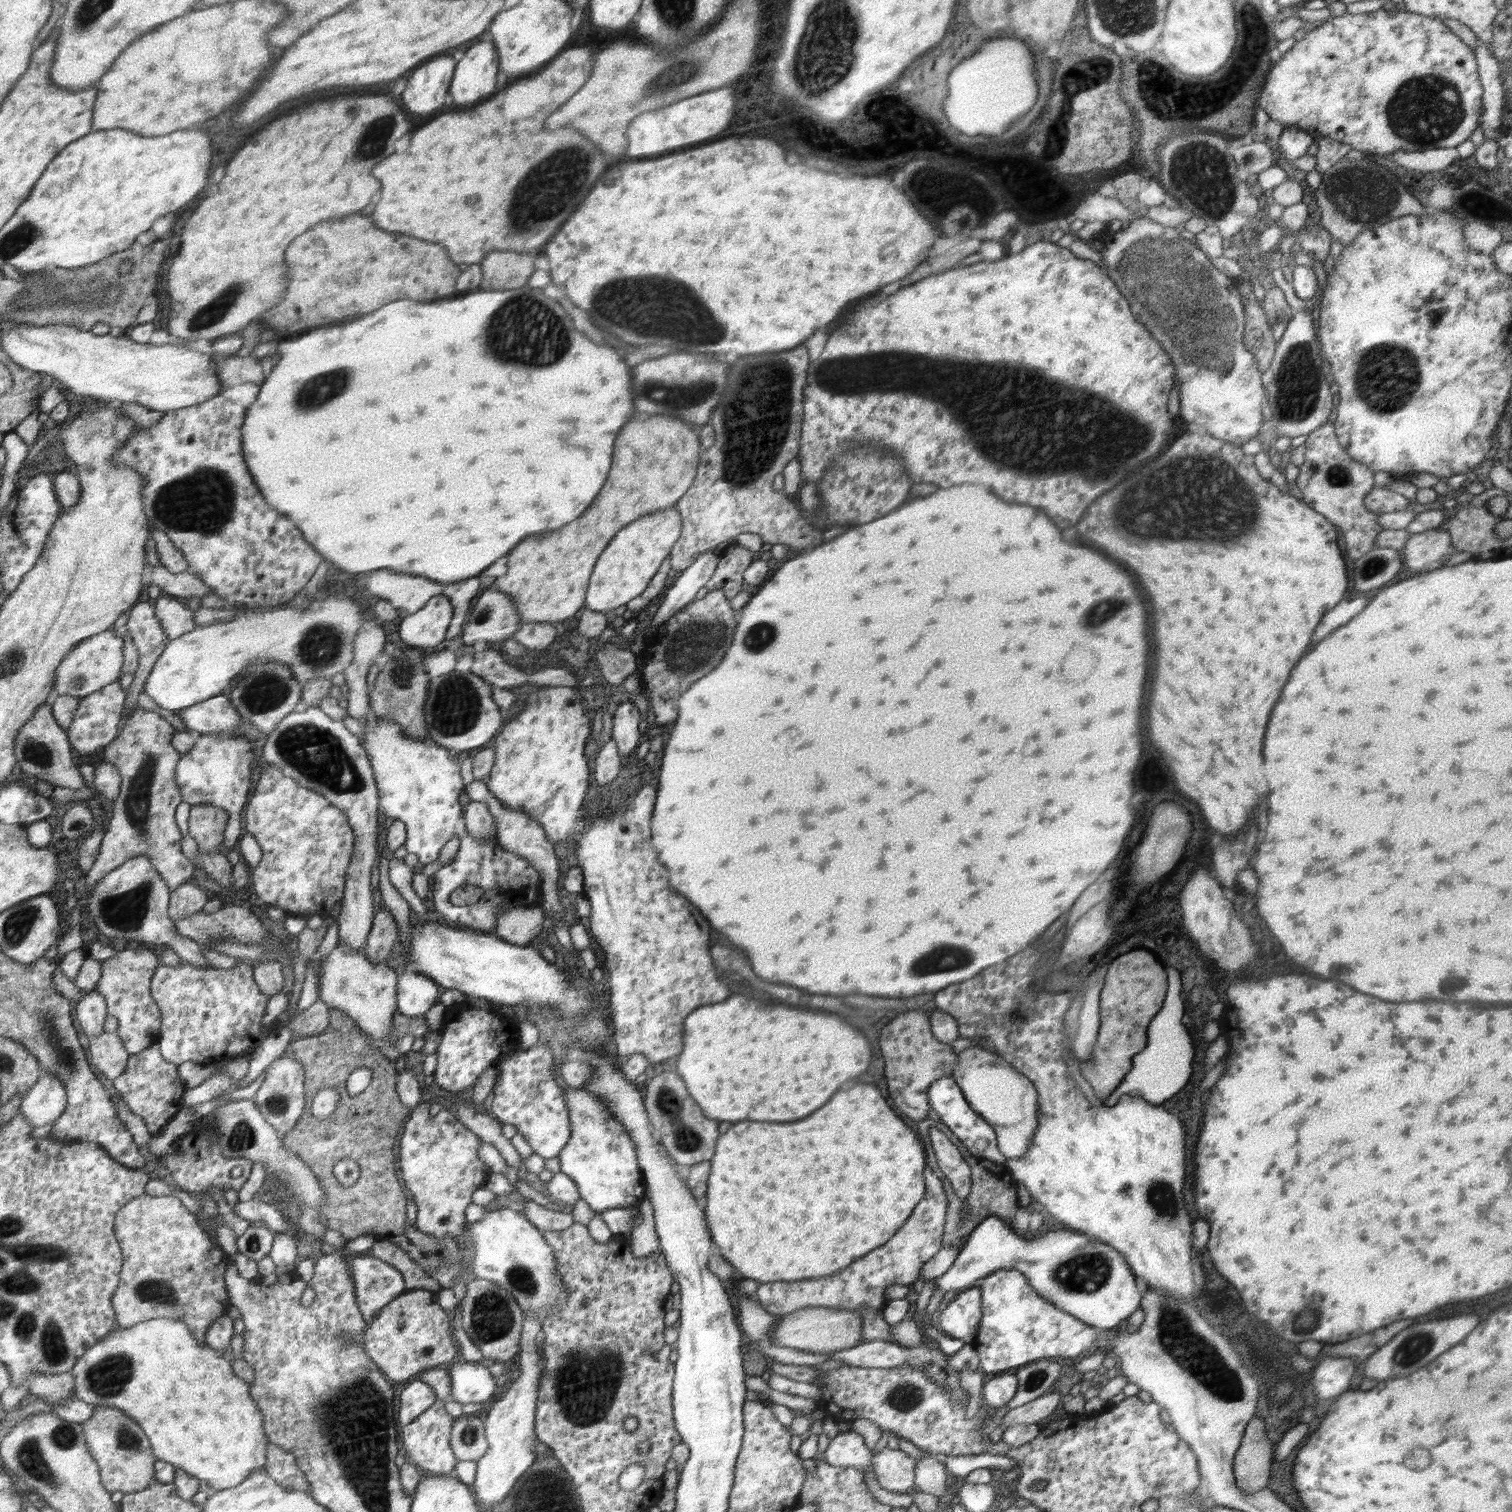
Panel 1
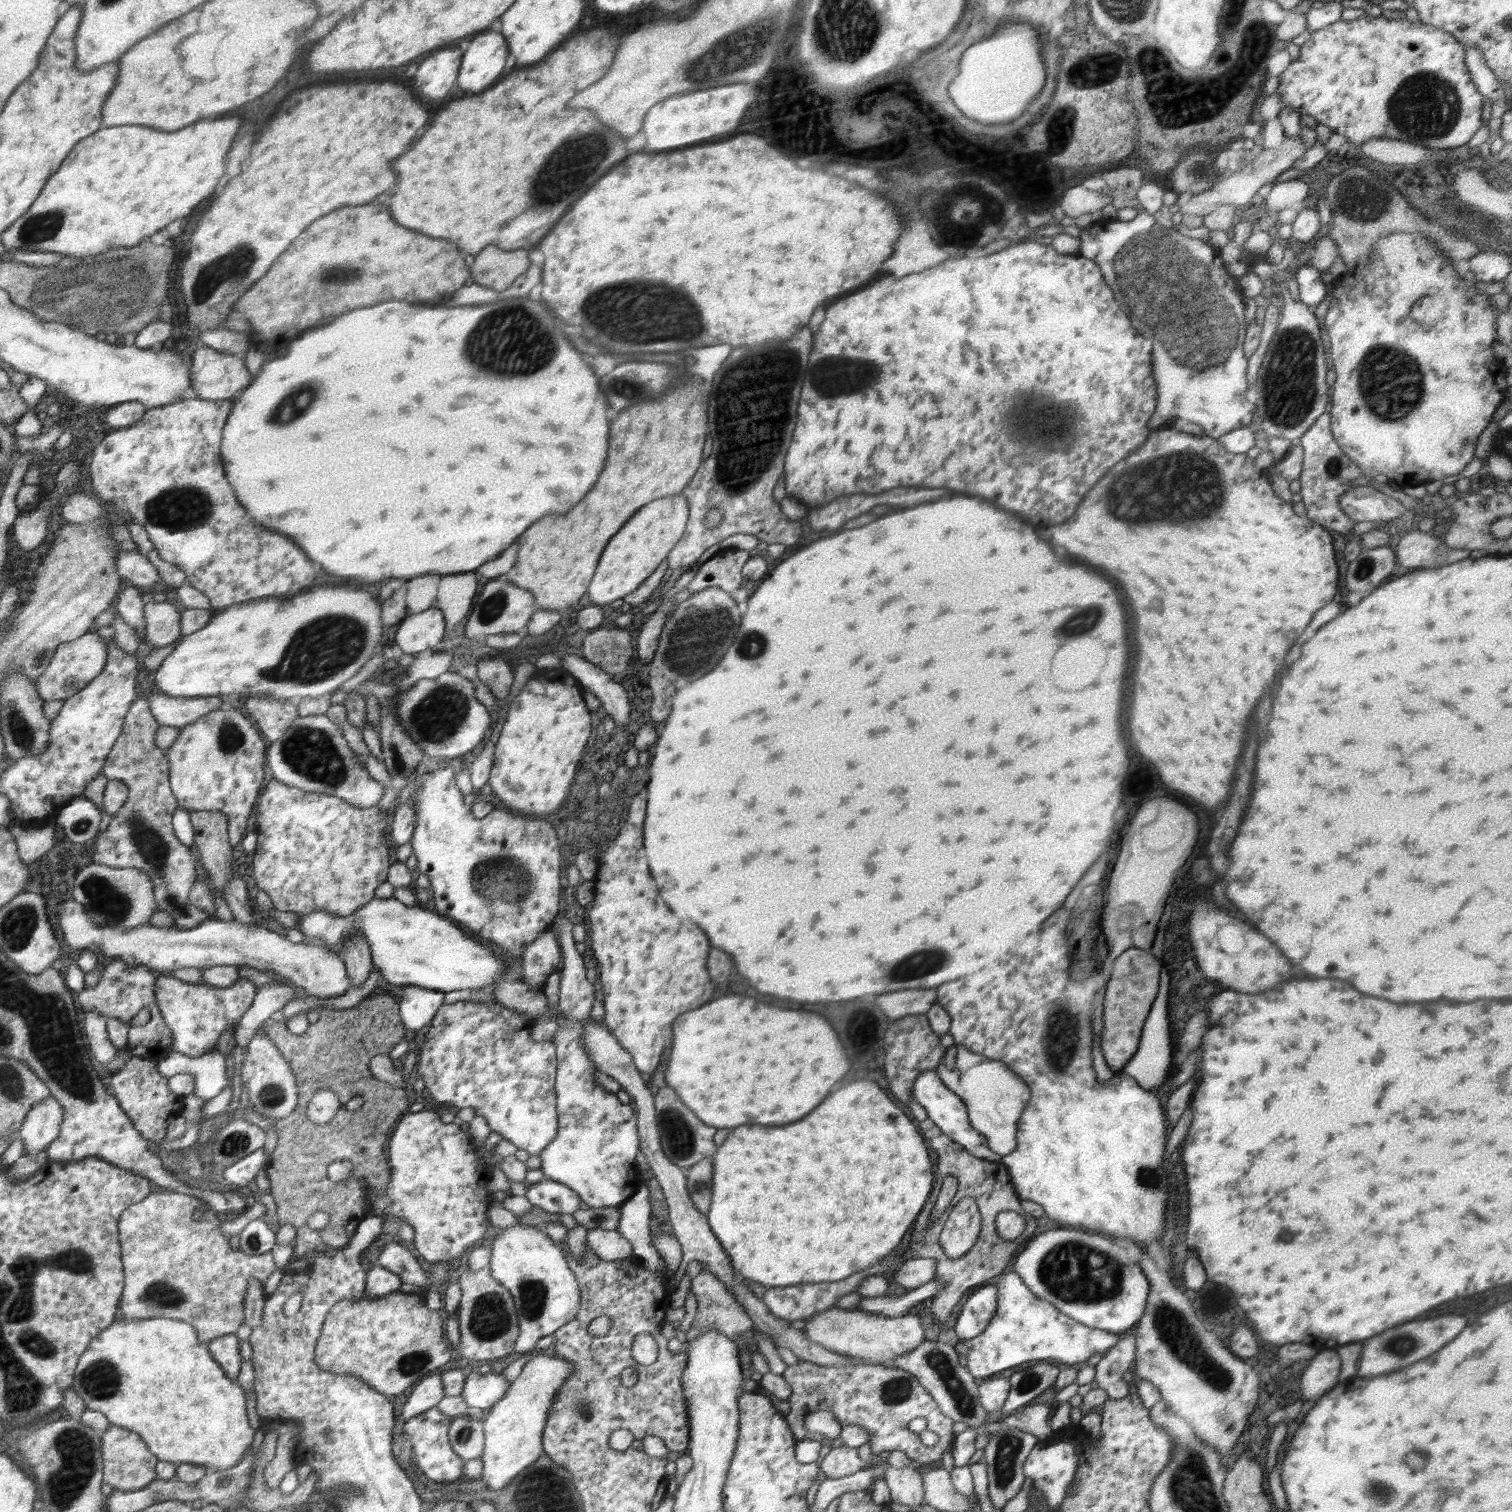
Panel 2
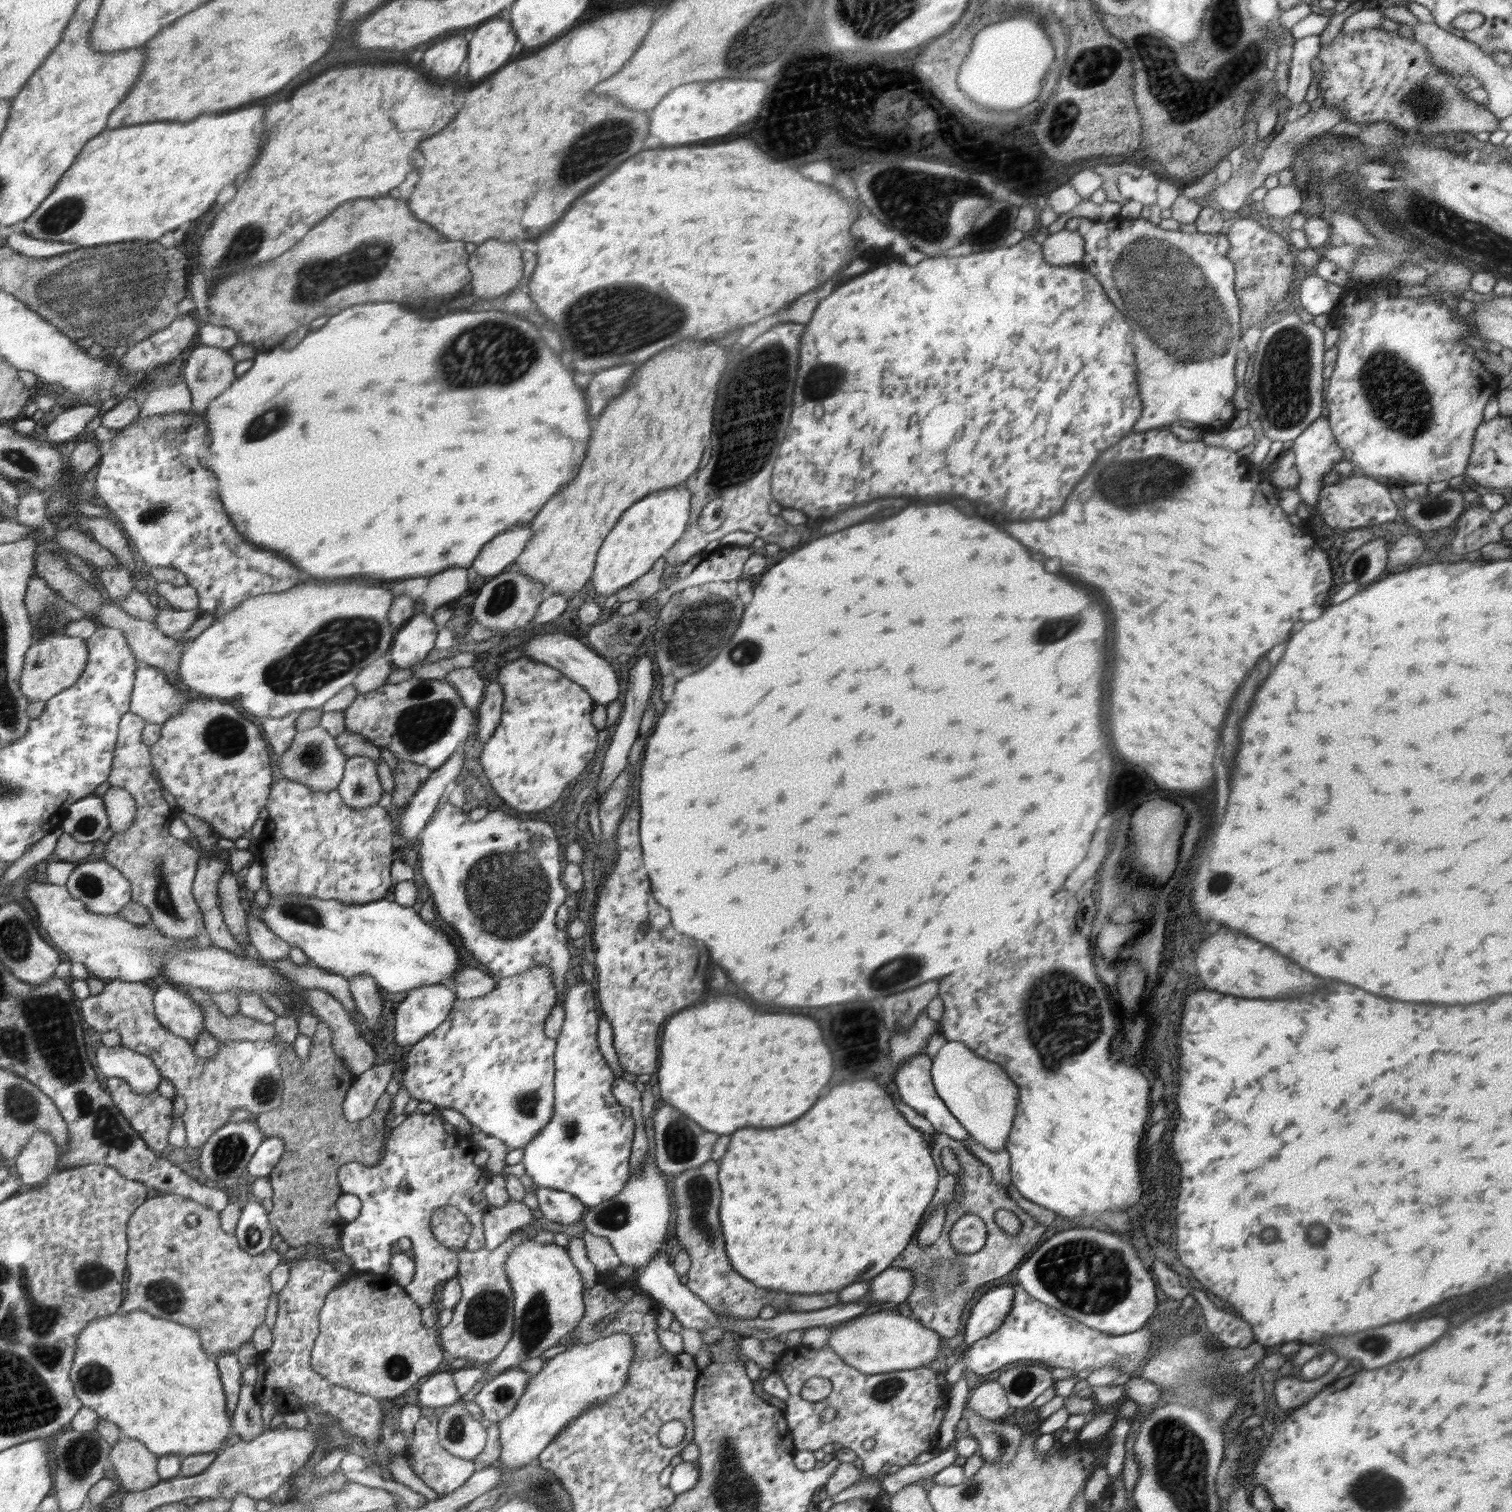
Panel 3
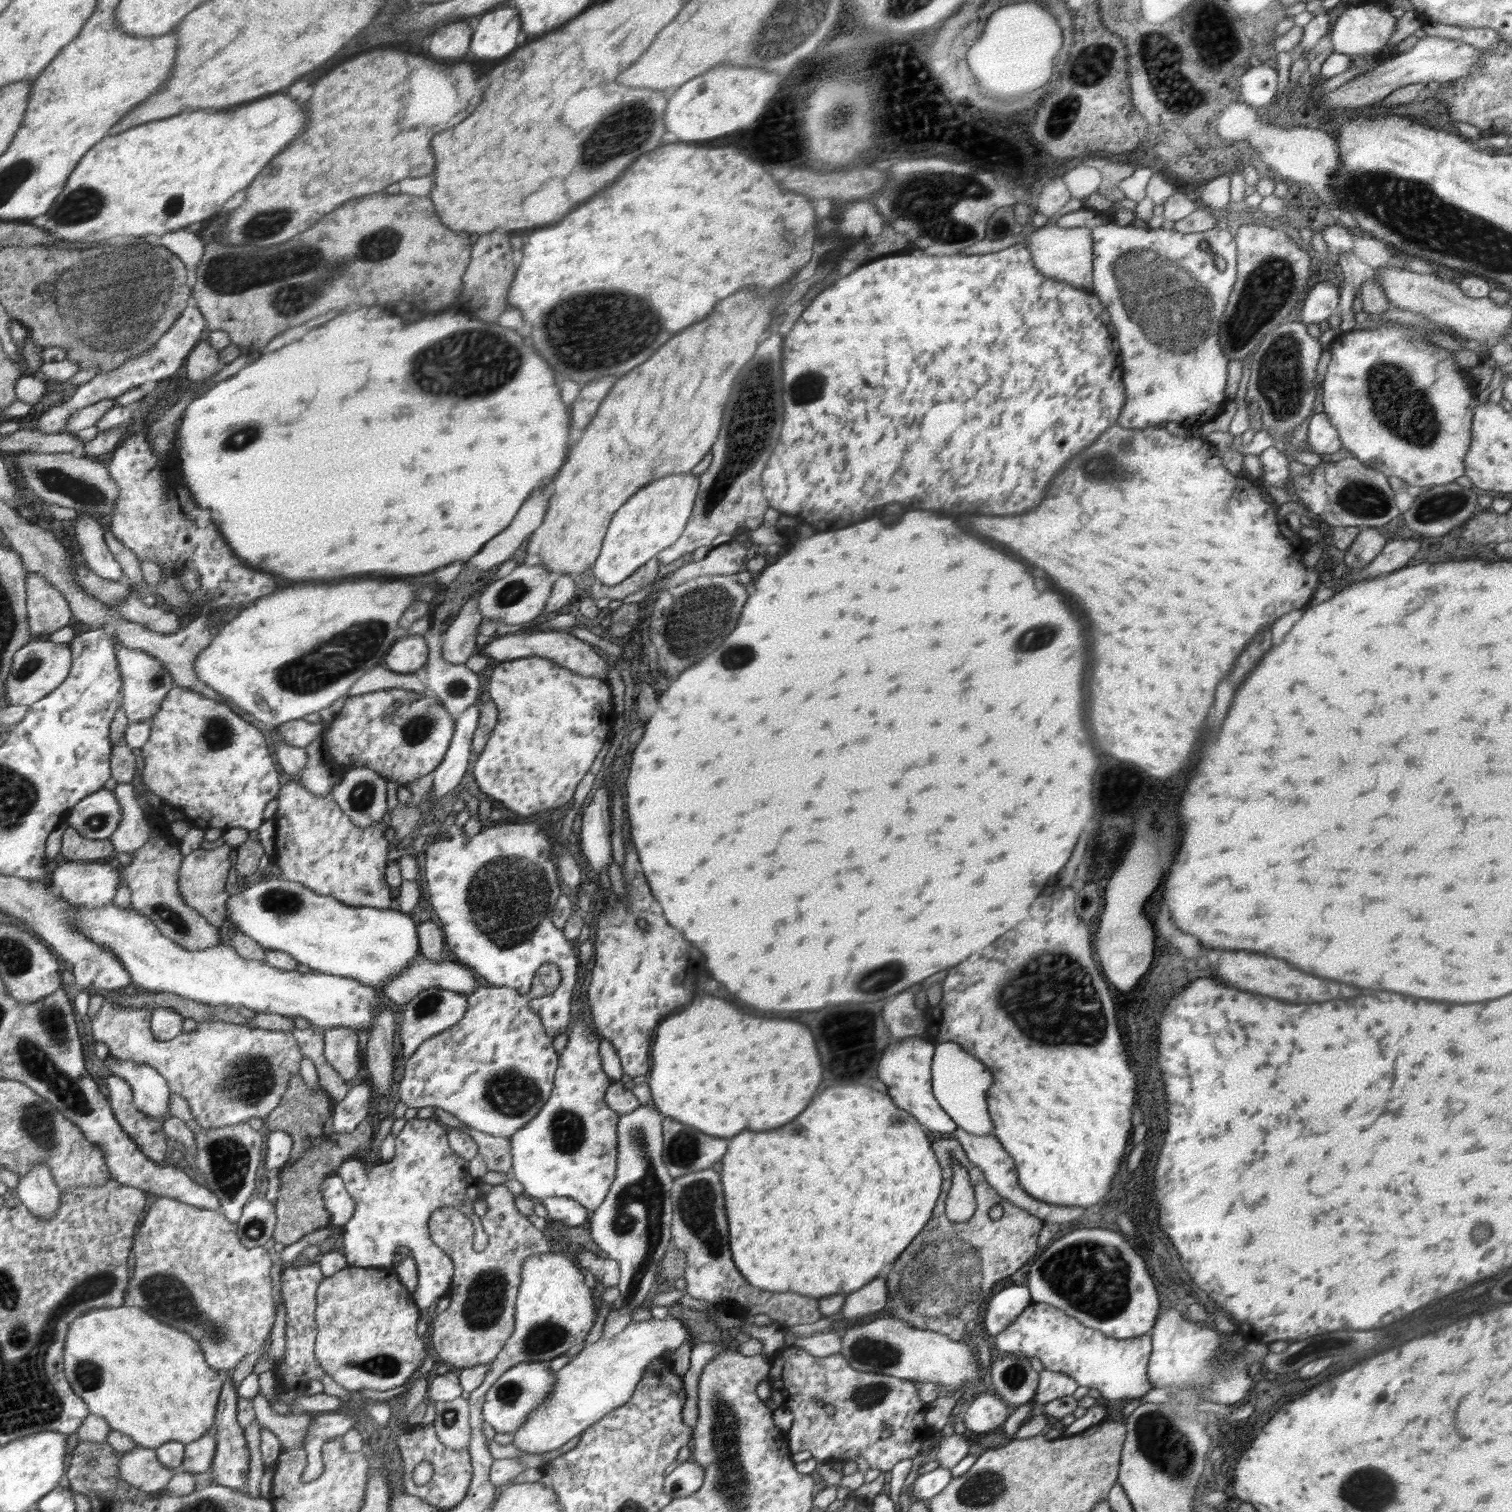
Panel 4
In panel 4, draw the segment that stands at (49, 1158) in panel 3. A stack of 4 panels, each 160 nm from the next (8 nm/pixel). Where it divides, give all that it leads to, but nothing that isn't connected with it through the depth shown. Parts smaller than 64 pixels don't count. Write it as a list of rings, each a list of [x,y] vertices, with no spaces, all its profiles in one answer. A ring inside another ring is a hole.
[[[37,1164],[31,1172],[20,1176],[15,1191],[23,1205],[42,1221],[53,1218],[61,1208],[61,1190],[45,1164]]]

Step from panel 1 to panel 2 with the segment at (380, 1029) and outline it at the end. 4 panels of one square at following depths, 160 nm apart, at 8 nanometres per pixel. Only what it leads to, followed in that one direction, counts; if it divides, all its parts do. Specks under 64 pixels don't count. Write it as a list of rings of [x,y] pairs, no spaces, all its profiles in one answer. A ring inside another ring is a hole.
[[[70,891],[62,894],[62,897],[62,904],[53,906],[53,917],[64,936],[64,944],[80,952],[98,946],[102,957],[120,960],[130,968],[142,965],[152,972],[169,975],[187,967],[202,970],[220,965],[247,965],[261,972],[272,973],[282,980],[288,979],[297,987],[302,987],[308,995],[320,999],[339,997],[352,988],[351,976],[348,976],[343,956],[319,943],[293,944],[284,935],[268,928],[242,924],[237,920],[228,923],[217,917],[208,918],[202,925],[190,930],[152,926],[148,923],[133,929],[103,927],[93,921],[83,904]]]

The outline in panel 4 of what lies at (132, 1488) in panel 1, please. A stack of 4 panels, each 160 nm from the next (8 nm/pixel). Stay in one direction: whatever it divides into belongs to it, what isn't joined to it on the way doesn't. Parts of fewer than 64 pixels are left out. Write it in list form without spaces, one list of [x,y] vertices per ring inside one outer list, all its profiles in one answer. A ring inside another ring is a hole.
[[[135,1446],[128,1453],[119,1454],[119,1473],[122,1480],[139,1491],[156,1495],[174,1478],[177,1470],[159,1462],[159,1450]]]

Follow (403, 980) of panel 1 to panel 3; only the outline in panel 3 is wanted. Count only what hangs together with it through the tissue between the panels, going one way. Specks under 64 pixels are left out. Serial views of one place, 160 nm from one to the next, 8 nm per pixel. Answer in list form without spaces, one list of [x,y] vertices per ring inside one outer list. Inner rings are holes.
[[[450,985],[408,991],[396,1010],[394,1040],[397,1046],[414,1045],[439,1028],[448,1019],[457,999]]]

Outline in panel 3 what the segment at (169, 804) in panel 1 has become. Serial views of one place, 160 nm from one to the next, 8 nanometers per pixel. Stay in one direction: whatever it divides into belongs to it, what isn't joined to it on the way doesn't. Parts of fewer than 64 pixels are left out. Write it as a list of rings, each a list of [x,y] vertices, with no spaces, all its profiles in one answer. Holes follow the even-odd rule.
[[[128,711],[119,722],[118,744],[115,746],[114,765],[108,782],[111,786],[119,786],[131,791],[137,804],[137,814],[131,828],[124,832],[114,832],[114,835],[104,847],[104,860],[117,868],[131,884],[131,900],[145,906],[151,916],[151,925],[170,938],[197,939],[206,929],[203,911],[199,909],[196,898],[191,893],[194,885],[195,874],[198,870],[201,852],[190,847],[186,840],[177,839],[168,834],[168,826],[172,820],[173,808],[162,798],[162,790],[158,782],[152,778],[152,765],[150,764],[151,752],[148,744],[143,742],[143,728],[147,722],[138,714]]]

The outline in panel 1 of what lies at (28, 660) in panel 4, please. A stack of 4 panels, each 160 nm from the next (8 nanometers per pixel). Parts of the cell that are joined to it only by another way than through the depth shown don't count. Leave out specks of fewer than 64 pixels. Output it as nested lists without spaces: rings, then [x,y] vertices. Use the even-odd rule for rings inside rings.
[[[114,629],[104,631],[104,634],[97,634],[96,638],[88,638],[88,642],[80,641],[80,646],[68,654],[68,658],[63,658],[60,665],[60,674],[55,674],[56,690],[54,696],[76,696],[86,697],[95,693],[107,684],[120,679],[122,675],[123,638],[115,635]]]

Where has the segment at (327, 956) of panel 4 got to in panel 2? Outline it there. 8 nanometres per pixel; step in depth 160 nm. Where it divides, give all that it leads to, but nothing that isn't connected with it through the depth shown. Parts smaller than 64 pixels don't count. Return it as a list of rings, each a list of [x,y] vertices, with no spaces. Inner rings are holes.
[[[393,896],[389,898],[372,898],[354,913],[340,917],[328,910],[315,910],[311,913],[300,915],[298,928],[304,936],[317,938],[317,943],[332,951],[339,952],[342,943],[353,932],[359,932],[371,947],[372,963],[380,971],[382,978],[388,984],[406,989],[408,986],[418,986],[424,989],[433,989],[449,993],[456,990],[478,990],[492,987],[496,980],[500,980],[508,972],[508,962],[492,951],[492,945],[480,944],[468,937],[449,919],[441,917],[434,911],[429,911],[422,905],[406,906]]]

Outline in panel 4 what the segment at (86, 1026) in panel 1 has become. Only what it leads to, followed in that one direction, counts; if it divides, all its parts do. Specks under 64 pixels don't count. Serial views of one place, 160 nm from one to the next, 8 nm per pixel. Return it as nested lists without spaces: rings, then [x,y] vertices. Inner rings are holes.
[[[108,1056],[103,1061],[112,1076],[120,1076],[131,1086],[136,1097],[135,1107],[140,1112],[149,1114],[150,1118],[169,1119],[168,1099],[171,1093],[164,1076],[151,1066],[133,1060]]]

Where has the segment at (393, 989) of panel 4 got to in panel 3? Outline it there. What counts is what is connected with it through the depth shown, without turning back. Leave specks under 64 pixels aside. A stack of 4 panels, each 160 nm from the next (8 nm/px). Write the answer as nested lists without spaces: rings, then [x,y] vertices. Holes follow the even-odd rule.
[[[464,967],[458,976],[454,976],[454,983],[450,986],[456,990],[459,1000],[466,1000],[494,992],[496,984],[498,980],[492,975],[476,968]]]

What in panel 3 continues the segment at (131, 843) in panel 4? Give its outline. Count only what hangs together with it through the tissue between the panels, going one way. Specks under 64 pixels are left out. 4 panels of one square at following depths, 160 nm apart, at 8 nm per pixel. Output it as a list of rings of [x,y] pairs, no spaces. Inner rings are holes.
[[[111,786],[101,797],[105,802],[113,832],[124,832],[131,828],[137,814],[137,804],[131,791]]]

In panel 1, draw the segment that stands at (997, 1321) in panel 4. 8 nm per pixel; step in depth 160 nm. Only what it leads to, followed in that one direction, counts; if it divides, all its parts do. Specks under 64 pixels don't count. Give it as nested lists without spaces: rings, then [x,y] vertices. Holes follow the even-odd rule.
[[[969,1287],[939,1312],[938,1329],[944,1334],[970,1343],[977,1335],[982,1313],[981,1290],[978,1287]]]

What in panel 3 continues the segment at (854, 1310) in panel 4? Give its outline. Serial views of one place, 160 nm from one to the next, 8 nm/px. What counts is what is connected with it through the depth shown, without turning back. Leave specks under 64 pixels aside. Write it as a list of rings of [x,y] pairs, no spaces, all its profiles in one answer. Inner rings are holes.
[[[890,1266],[869,1281],[869,1289],[863,1299],[865,1299],[866,1303],[870,1306],[882,1306],[882,1304],[890,1304],[890,1302],[899,1304],[910,1294],[914,1285],[915,1278],[913,1277],[913,1272],[911,1272],[911,1270]]]

